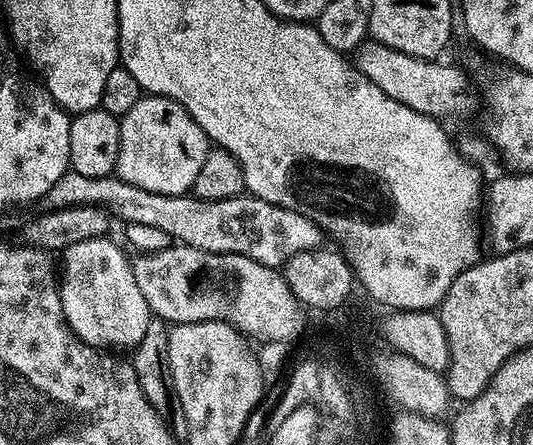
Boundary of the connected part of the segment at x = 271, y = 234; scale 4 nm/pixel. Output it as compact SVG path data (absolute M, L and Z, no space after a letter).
M68 171L51 186L51 190L43 198L46 209L75 208L77 206L100 206L106 209L110 217L121 219L122 225L142 224L143 226L155 226L155 230L163 230L170 241L186 244L199 250L207 250L224 256L246 256L255 262L259 262L268 268L280 269L297 252L320 248L323 244L323 233L312 220L305 216L296 216L286 208L275 206L266 200L260 200L252 194L242 194L226 200L198 200L192 194L184 196L163 196L151 194L147 190L139 190L123 182L116 175L103 178L83 178L83 174Z

